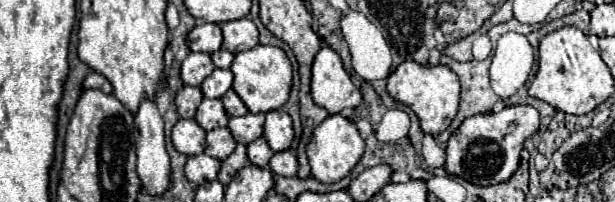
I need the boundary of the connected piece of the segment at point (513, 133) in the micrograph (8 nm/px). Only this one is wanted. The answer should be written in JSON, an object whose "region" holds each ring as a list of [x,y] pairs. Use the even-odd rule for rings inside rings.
{"region":[[[530,105],[504,107],[500,113],[478,113],[462,121],[450,135],[446,147],[446,173],[458,175],[474,185],[496,185],[510,179],[520,163],[524,141],[538,131],[540,115]]]}

